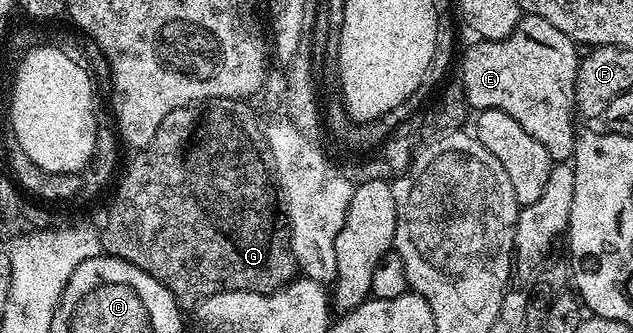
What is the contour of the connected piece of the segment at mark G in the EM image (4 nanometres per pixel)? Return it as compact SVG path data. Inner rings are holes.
M214 97L206 101L198 101L194 105L183 105L166 119L158 127L154 139L142 150L135 154L136 157L124 169L124 174L119 174L120 186L112 197L112 206L104 217L104 229L99 230L101 247L103 252L110 257L117 257L126 263L134 263L142 271L154 275L163 283L170 292L175 295L176 300L184 307L195 307L208 297L219 293L274 293L277 289L283 289L289 281L297 276L296 260L292 254L292 234L290 226L282 216L282 205L278 200L278 185L274 180L273 170L269 162L260 158L261 151L265 148L265 130L256 122L256 117L248 113L243 100L230 97Z

